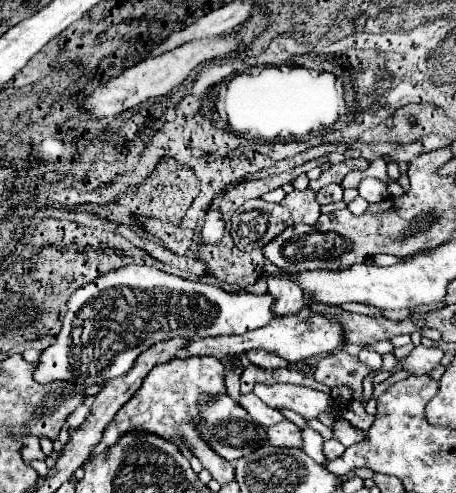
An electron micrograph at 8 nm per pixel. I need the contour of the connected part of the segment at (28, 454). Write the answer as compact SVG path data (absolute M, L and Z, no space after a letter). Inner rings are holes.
M26 436L20 452L22 452L22 458L24 458L26 466L28 466L28 462L34 462L34 460L46 460L46 454L42 452L40 440L36 436Z

